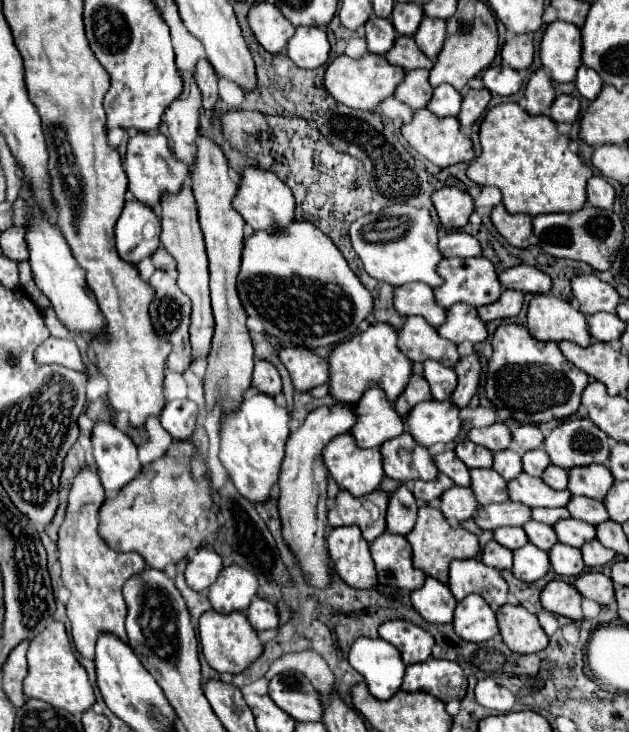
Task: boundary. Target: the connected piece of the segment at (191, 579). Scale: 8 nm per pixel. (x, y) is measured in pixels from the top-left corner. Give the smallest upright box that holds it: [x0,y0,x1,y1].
[186,548,220,592]

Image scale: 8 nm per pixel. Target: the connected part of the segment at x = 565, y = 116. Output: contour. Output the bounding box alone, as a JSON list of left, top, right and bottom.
[550,96,580,122]

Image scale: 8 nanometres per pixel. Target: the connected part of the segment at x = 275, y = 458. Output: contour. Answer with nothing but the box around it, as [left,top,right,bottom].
[220,394,290,504]

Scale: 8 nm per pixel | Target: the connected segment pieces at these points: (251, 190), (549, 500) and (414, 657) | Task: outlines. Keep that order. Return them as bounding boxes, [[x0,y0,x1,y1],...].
[[232,166,296,232],[508,474,570,508],[380,620,434,664]]

